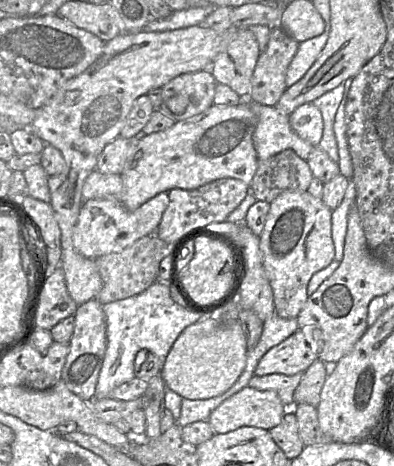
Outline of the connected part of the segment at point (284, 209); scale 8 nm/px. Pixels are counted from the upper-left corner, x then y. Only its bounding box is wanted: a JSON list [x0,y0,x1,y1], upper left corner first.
[259,191,335,318]

